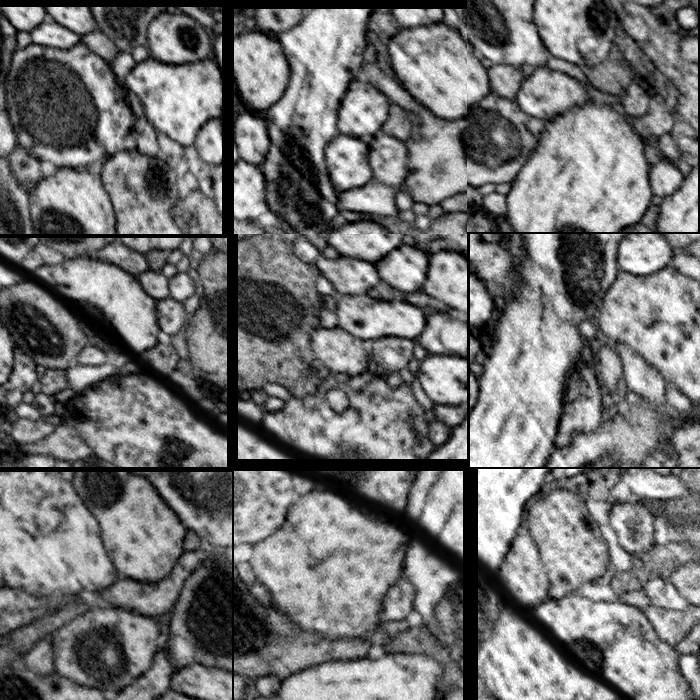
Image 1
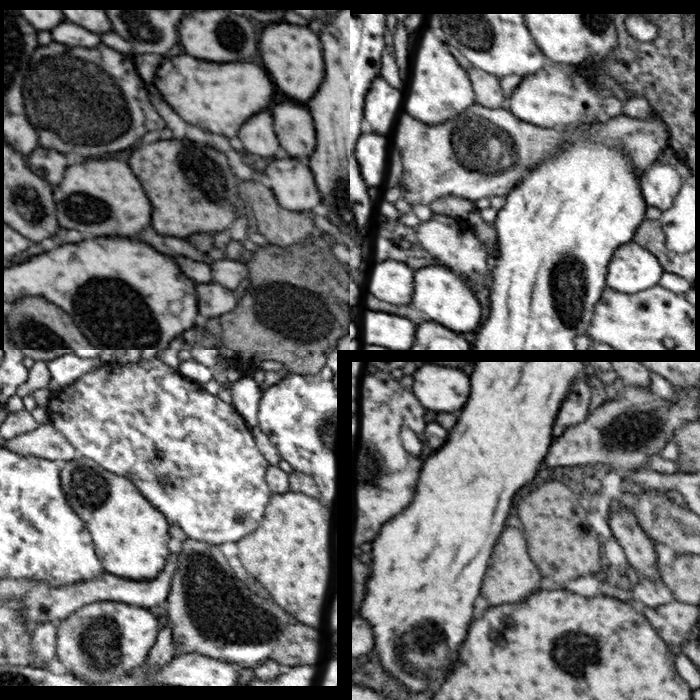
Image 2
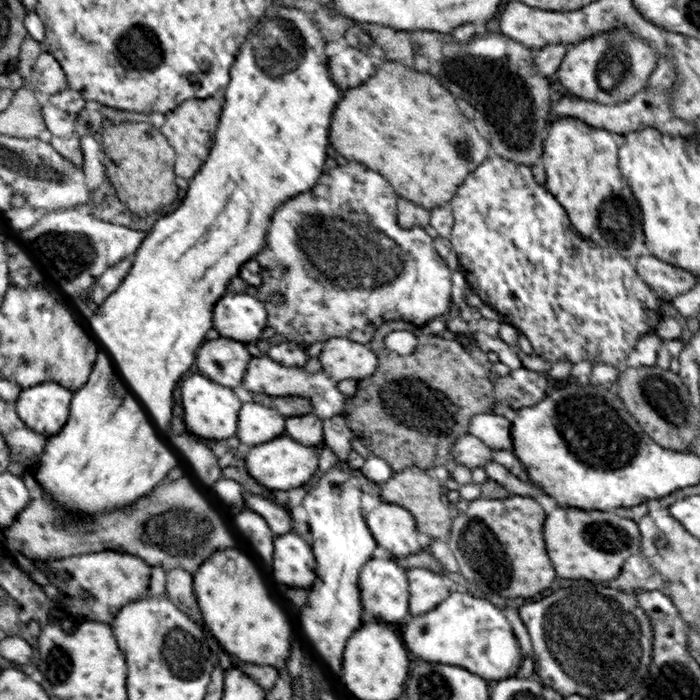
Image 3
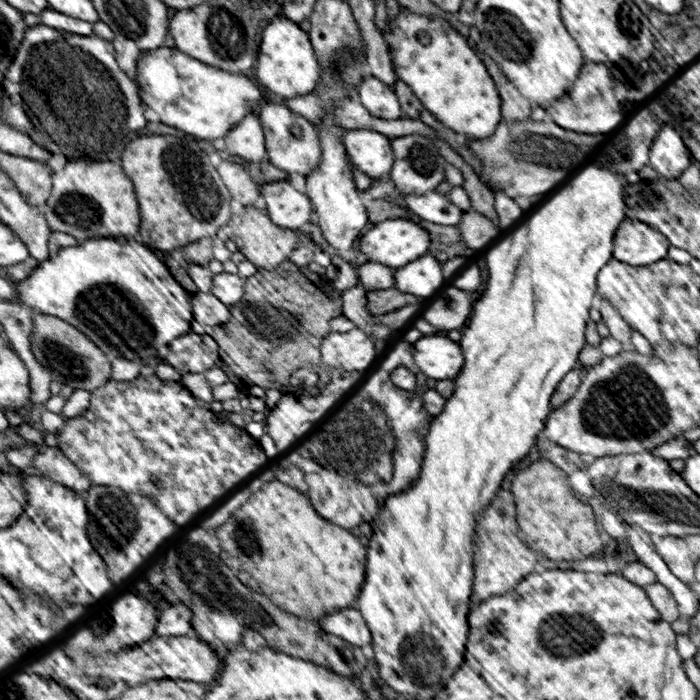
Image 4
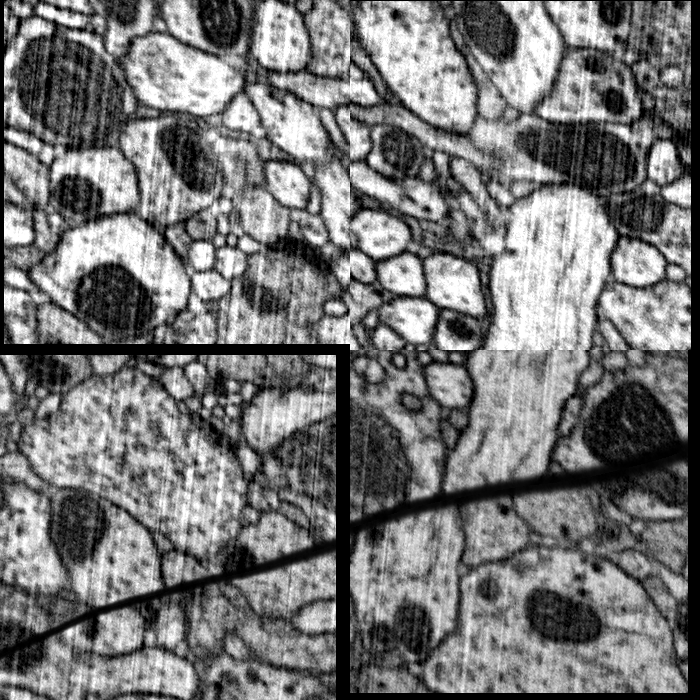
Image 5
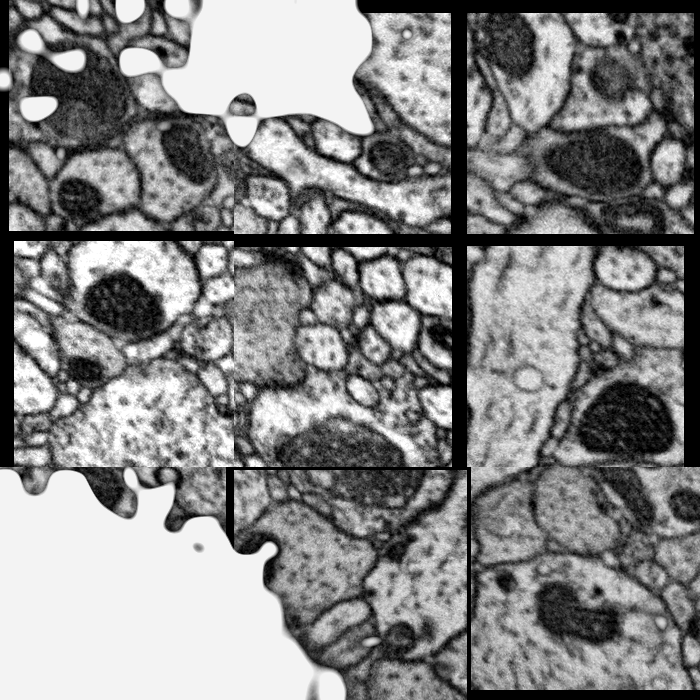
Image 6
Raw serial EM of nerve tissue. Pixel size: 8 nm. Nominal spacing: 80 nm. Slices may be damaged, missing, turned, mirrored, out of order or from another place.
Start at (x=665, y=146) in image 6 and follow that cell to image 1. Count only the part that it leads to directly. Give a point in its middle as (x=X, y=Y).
(x=666, y=178)

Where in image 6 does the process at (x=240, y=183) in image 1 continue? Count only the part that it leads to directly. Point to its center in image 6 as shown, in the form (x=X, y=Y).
(x=270, y=198)

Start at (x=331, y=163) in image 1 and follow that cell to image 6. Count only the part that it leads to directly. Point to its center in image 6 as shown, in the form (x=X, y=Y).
(x=336, y=140)

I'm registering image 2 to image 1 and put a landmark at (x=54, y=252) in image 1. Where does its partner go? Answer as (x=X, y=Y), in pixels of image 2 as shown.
(x=78, y=232)

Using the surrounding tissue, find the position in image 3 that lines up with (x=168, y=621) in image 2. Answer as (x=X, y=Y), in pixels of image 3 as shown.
(x=550, y=76)

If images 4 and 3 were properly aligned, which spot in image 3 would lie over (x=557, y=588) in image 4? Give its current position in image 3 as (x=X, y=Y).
(x=146, y=97)

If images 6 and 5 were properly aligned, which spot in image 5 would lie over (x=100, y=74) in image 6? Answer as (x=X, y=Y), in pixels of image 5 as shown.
(x=88, y=70)

